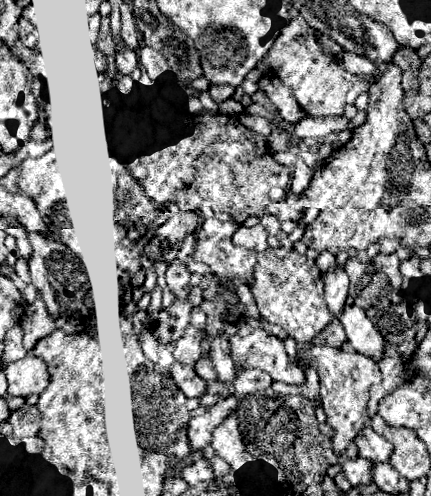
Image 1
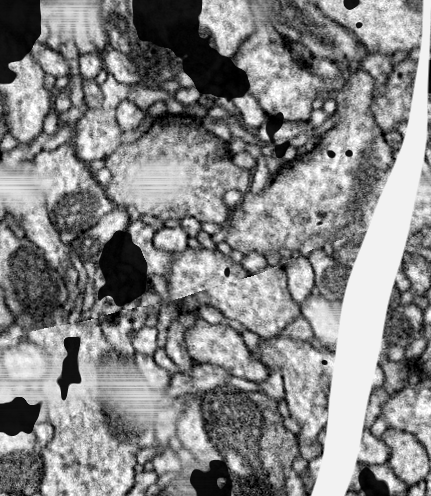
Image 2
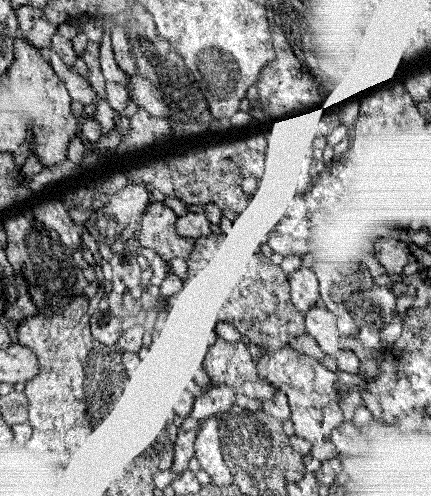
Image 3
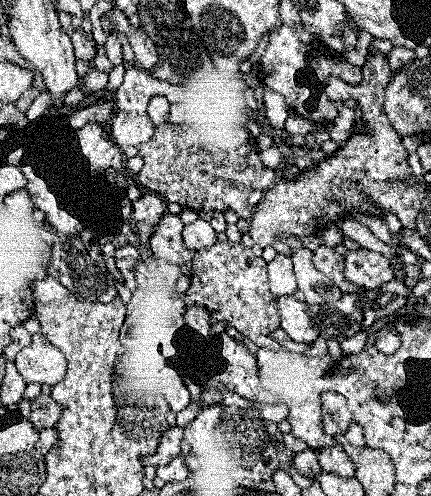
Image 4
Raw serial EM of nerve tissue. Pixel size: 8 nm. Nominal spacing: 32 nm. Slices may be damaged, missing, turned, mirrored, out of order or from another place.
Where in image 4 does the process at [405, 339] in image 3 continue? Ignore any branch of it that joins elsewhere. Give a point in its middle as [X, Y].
[365, 391]

